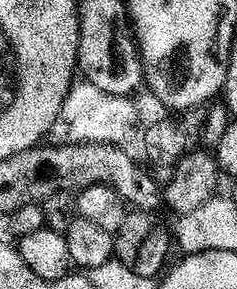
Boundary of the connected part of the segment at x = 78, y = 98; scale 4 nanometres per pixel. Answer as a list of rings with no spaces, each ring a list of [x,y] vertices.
[[[72,81],[57,120],[51,125],[50,137],[59,144],[96,142],[112,148],[122,147],[122,142],[129,141],[135,134],[135,106],[131,101],[130,97],[122,94],[105,92],[92,82]]]

